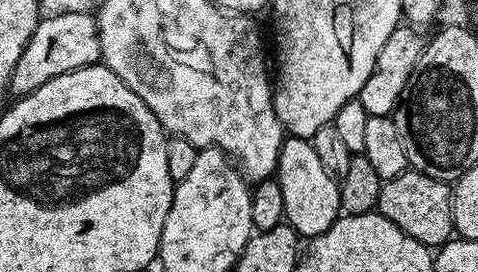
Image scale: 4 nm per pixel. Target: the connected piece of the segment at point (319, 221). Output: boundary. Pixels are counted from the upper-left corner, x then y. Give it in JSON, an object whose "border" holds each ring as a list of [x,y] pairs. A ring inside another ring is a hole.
{"border":[[[289,136],[282,142],[277,159],[275,181],[281,191],[281,204],[285,207],[284,219],[294,230],[298,237],[312,238],[323,234],[342,215],[339,202],[339,184],[323,170],[316,156],[312,143],[300,136]]]}

